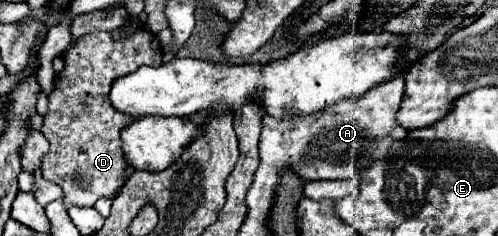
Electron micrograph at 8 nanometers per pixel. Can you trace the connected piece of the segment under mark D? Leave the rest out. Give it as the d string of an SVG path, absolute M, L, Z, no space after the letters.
M144 27L120 41L114 41L108 31L94 31L82 37L64 55L64 69L58 75L56 89L48 95L48 113L44 115L40 129L50 143L40 169L44 179L62 187L62 201L66 209L94 207L94 203L102 197L116 197L124 185L128 163L122 151L120 131L138 121L138 117L116 111L108 101L108 93L116 79L134 73L142 65L162 65L160 41Z

